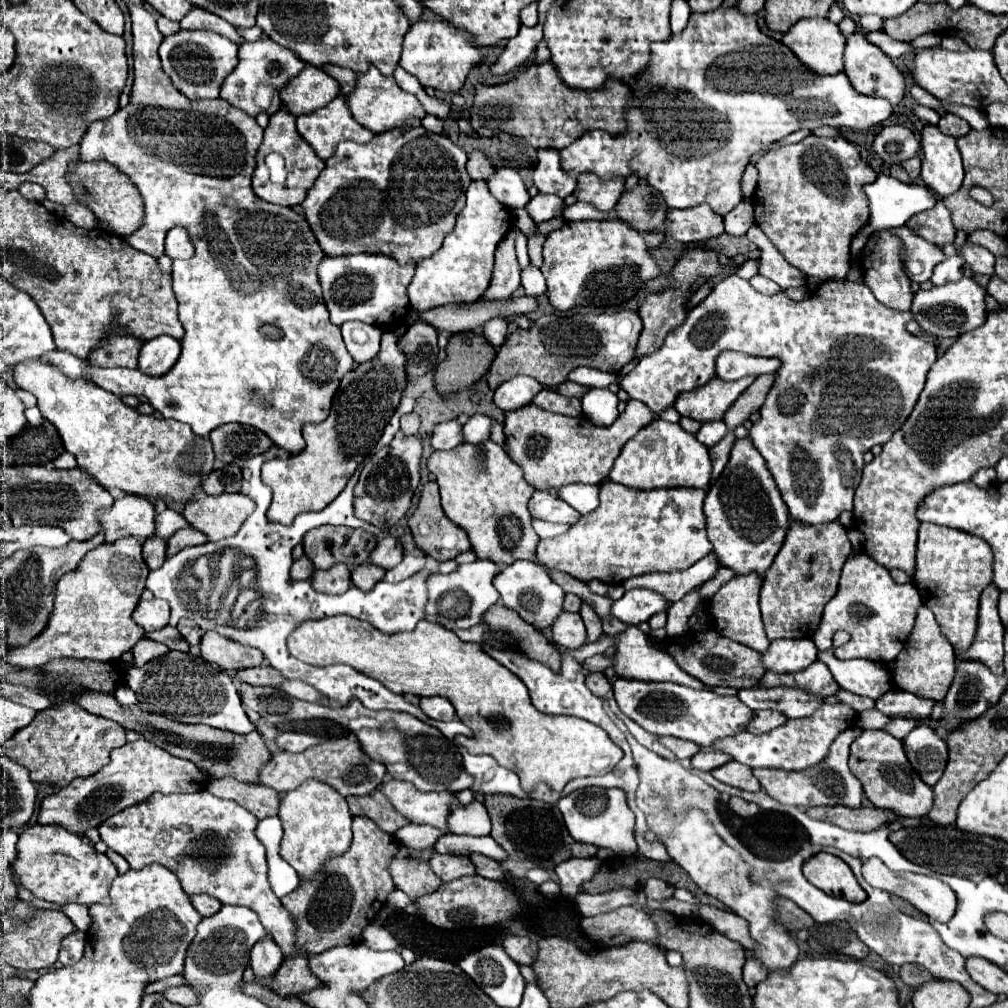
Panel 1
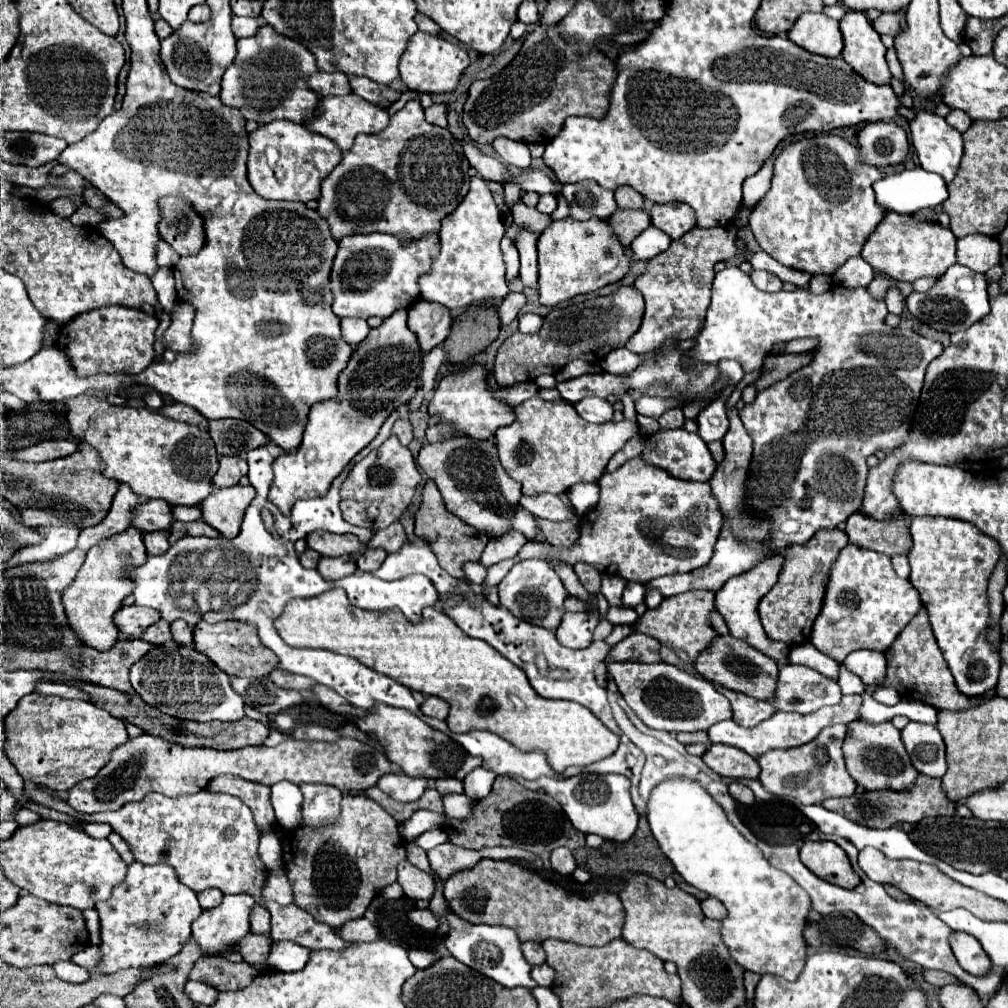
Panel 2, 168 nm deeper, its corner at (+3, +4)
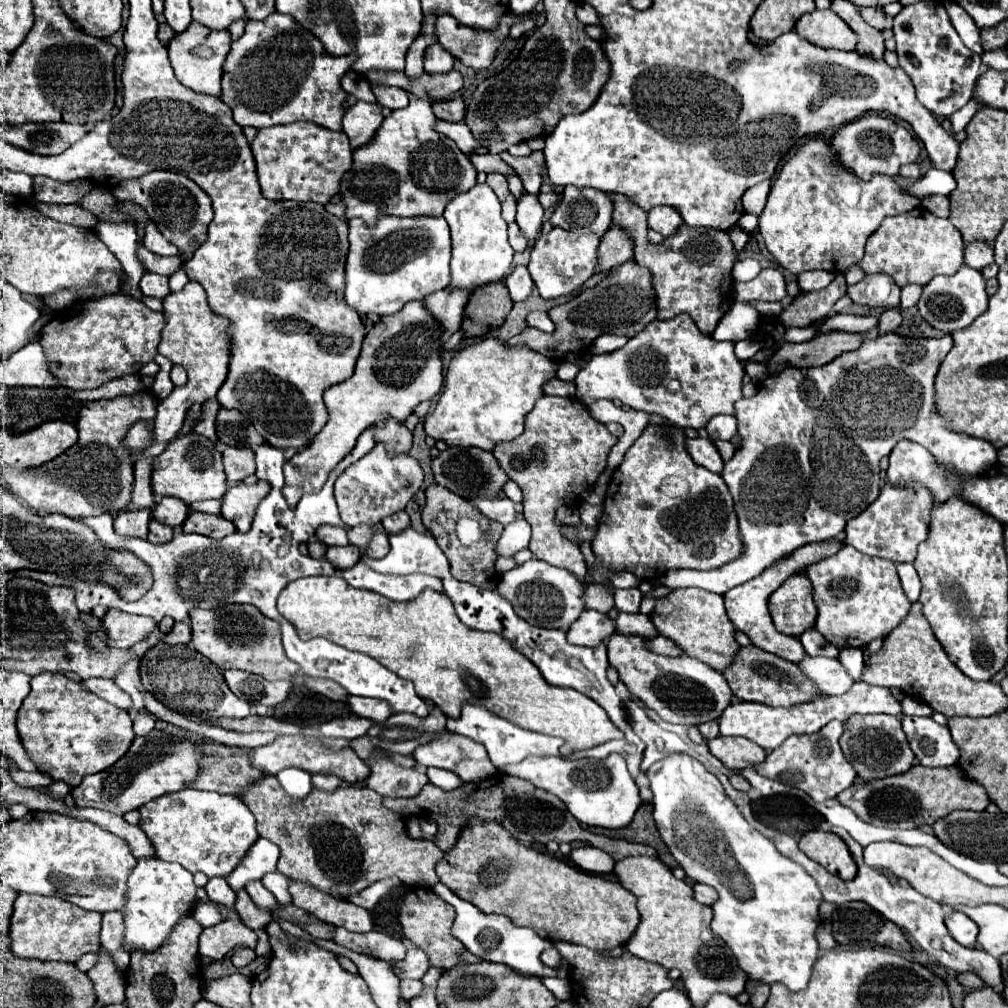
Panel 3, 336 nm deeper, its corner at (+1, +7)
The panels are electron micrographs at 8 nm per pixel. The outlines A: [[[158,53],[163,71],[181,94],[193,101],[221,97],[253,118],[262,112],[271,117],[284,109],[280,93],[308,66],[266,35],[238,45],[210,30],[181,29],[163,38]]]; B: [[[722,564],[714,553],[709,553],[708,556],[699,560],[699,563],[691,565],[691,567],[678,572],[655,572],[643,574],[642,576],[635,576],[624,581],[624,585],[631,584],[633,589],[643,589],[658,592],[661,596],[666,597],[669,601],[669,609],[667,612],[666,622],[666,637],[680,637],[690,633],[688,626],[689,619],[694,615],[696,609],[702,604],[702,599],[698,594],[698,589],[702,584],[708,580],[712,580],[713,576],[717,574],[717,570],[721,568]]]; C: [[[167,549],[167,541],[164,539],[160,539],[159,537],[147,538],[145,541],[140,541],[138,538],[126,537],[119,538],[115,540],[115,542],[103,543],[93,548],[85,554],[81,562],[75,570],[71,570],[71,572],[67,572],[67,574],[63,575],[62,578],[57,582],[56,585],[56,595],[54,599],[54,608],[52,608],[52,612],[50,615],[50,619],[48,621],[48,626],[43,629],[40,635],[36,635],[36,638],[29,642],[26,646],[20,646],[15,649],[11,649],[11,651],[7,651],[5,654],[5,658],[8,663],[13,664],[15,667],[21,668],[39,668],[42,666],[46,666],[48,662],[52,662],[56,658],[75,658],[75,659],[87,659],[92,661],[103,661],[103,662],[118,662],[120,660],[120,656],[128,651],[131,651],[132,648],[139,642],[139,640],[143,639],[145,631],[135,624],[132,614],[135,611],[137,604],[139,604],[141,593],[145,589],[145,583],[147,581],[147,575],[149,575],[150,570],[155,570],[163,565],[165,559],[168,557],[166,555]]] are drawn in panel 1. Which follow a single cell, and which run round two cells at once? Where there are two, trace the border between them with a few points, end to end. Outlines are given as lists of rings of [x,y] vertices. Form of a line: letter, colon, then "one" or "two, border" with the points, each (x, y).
A: two, border (239, 45), (237, 48), (237, 64), (220, 85), (220, 96)
B: two, border (697, 590), (689, 591), (669, 605)
C: two, border (142, 541), (141, 555), (150, 569)

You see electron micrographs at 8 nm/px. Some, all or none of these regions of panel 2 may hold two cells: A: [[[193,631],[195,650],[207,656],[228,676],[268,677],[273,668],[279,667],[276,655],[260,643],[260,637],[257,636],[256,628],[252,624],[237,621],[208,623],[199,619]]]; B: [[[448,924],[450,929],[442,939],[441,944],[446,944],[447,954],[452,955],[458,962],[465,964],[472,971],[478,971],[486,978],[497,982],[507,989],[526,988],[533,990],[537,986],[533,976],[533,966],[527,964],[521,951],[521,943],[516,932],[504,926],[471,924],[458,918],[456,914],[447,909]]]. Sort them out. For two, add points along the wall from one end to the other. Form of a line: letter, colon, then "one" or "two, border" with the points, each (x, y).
A: one
B: one

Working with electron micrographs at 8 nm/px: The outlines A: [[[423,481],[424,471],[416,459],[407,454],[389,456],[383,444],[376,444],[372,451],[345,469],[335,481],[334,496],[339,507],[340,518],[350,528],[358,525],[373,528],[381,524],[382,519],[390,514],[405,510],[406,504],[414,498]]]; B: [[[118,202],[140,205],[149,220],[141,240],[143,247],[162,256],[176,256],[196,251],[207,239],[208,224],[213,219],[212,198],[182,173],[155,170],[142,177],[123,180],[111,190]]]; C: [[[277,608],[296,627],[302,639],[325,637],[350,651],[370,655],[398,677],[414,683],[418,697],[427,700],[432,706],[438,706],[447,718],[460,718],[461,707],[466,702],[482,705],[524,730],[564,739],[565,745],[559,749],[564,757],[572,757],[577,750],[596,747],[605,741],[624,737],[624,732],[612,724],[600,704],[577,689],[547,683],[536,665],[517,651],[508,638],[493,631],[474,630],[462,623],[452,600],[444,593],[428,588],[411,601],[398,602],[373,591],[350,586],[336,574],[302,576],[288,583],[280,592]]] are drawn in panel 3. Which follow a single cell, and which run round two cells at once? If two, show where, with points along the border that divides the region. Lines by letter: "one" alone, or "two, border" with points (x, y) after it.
A: one
B: two, border (149, 220), (177, 249), (179, 254)
C: one

